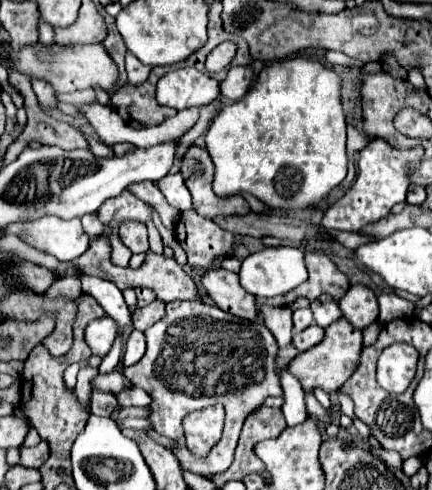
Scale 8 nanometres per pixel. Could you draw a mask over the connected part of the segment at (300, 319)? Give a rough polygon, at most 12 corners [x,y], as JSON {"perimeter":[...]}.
{"perimeter":[[310,309],[294,311],[294,329],[310,327],[314,323]]}

